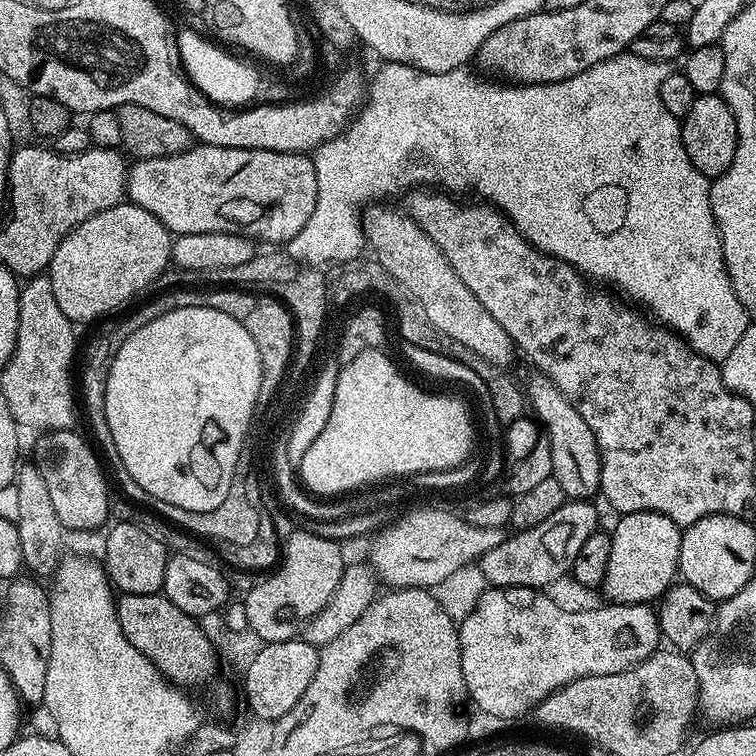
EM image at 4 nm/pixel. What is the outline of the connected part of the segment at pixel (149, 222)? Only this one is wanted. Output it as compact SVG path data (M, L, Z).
M121 202L110 210L102 210L86 218L86 222L79 224L60 243L58 250L54 250L50 279L54 286L54 298L58 298L58 306L62 306L62 310L67 313L108 312L111 308L118 307L120 295L124 292L124 280L120 276L128 276L128 292L132 296L138 295L151 284L155 285L160 275L169 267L173 239L173 233L166 226L162 226L162 222L158 222L158 218L150 214L150 210L142 210L131 202Z

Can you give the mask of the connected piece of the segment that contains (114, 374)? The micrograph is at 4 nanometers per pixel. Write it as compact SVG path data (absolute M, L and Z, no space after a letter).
M190 306L189 308L175 308L158 318L154 322L146 322L134 334L122 342L118 354L112 359L110 374L106 378L106 426L110 426L111 447L116 448L116 456L119 467L125 468L154 499L162 502L170 502L170 506L182 506L182 510L194 510L205 512L222 506L223 492L228 489L228 475L230 466L236 461L236 447L238 436L243 435L244 427L250 426L255 410L255 404L259 399L260 375L262 366L258 358L258 346L254 346L254 338L246 330L243 320L230 318L230 314L222 314L222 310L206 310L202 306Z

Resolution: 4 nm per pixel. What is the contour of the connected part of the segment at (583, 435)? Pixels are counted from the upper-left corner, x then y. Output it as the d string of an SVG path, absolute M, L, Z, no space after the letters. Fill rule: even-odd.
M532 374L526 384L526 404L536 411L538 419L544 423L543 435L550 442L550 459L554 462L552 477L562 486L568 500L591 501L600 491L600 451L594 438L594 430L586 426L586 418L550 382L550 378Z

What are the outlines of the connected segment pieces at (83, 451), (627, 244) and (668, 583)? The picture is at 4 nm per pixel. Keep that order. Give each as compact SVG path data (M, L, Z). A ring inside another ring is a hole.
M76 430L46 432L37 440L40 441L36 444L34 463L42 478L46 478L46 487L54 505L54 514L58 514L58 522L72 534L103 529L110 520L110 495L104 472L91 446Z
M625 50L619 56L606 58L606 62L598 62L582 70L582 74L574 74L574 78L566 78L549 84L497 82L495 79L485 78L479 71L471 72L471 67L468 66L455 68L446 74L430 74L426 70L418 70L414 66L405 64L384 62L379 66L380 73L373 80L371 77L366 99L360 111L353 116L352 123L343 132L338 133L333 140L319 144L311 153L314 174L318 178L318 198L314 202L314 214L310 214L306 226L302 226L302 230L298 230L298 234L294 234L294 238L286 244L288 255L296 261L297 265L324 260L334 260L338 264L345 257L350 259L359 257L366 248L360 218L362 209L369 202L384 202L387 201L387 196L396 196L399 192L407 193L409 190L420 190L425 186L435 186L448 194L473 192L476 195L473 197L499 208L507 216L509 222L539 252L552 256L555 260L566 262L589 281L601 280L604 284L613 284L618 291L625 292L629 296L627 299L633 305L641 304L641 306L636 306L643 309L657 325L675 332L684 343L689 344L693 350L705 356L706 359L722 362L726 354L734 350L734 345L738 342L738 338L742 338L750 321L742 302L738 302L738 294L734 294L734 286L726 270L720 231L710 206L712 186L709 177L704 176L690 162L686 154L686 146L682 146L681 121L674 114L670 114L666 106L662 106L660 97L662 81L674 71L671 63L640 58L633 55L631 51Z
M626 512L619 517L616 529L611 529L610 566L606 568L606 578L602 585L607 599L613 604L646 604L659 601L660 597L672 587L680 570L680 525L674 523L666 514L657 512Z

